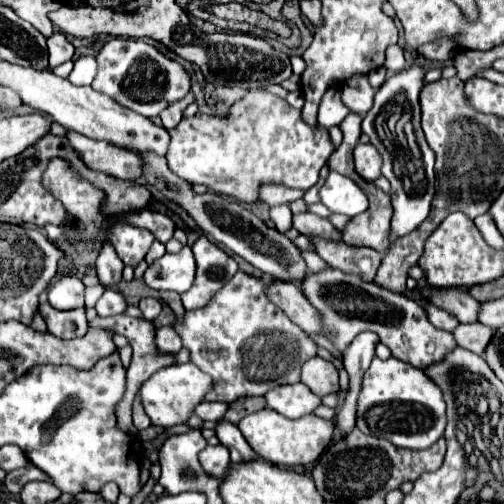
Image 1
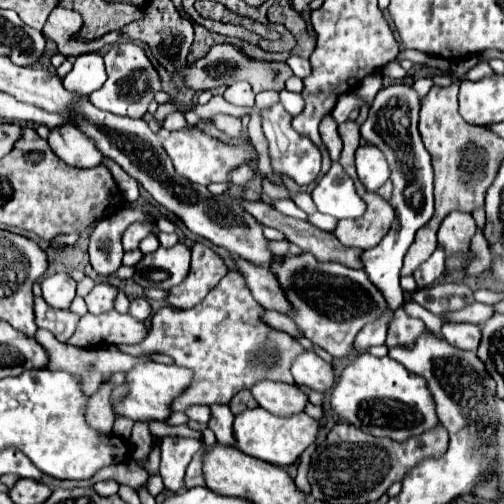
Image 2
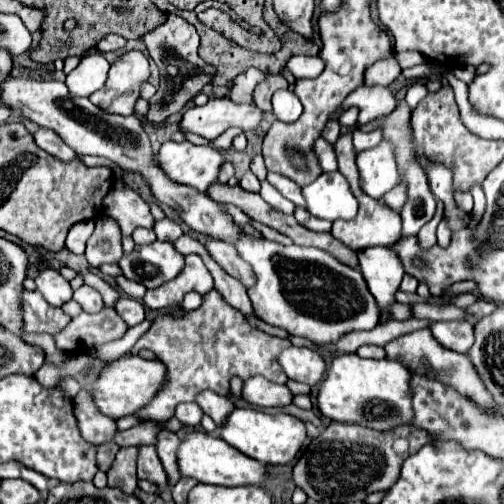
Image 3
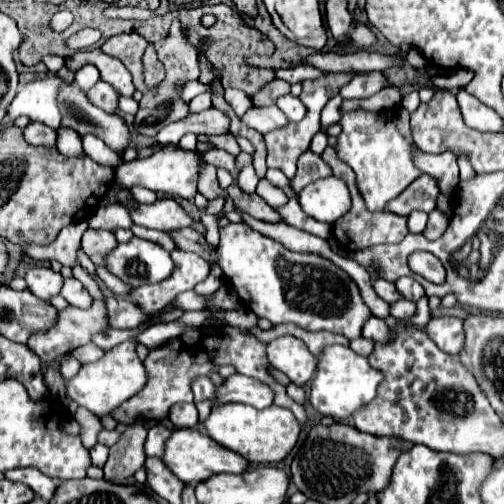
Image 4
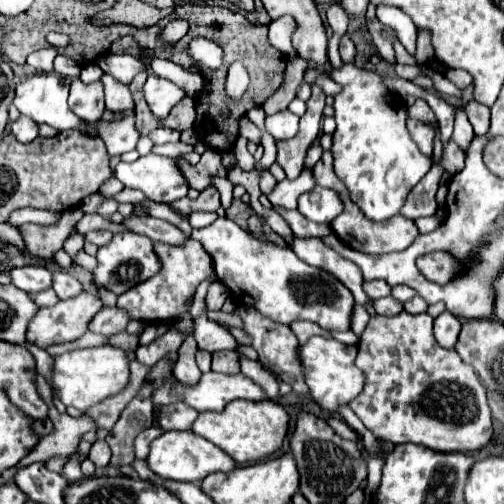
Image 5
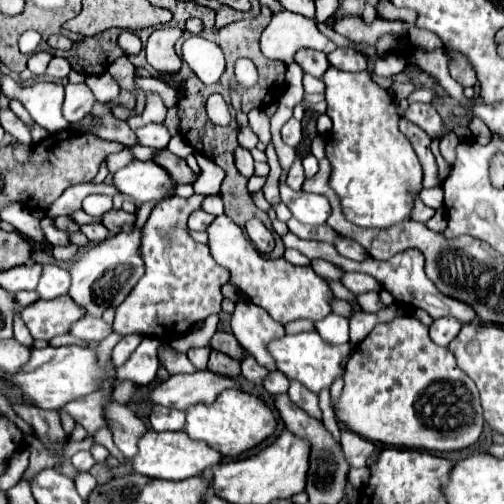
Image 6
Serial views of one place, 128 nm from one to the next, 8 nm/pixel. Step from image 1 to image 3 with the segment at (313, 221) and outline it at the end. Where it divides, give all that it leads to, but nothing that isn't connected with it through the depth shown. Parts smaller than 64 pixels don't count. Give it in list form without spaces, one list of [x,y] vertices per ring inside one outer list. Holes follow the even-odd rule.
[[[268,180],[262,182],[260,196],[262,196],[272,208],[276,208],[276,210],[280,210],[280,212],[284,212],[284,214],[292,214],[294,208],[296,208],[296,206],[294,206],[290,200],[286,200],[286,198],[284,198]]]

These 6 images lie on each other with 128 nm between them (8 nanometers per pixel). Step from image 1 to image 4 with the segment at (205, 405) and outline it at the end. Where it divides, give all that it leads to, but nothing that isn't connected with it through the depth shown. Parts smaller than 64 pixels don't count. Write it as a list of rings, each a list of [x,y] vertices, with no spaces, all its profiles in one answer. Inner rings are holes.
[[[174,404],[170,408],[168,420],[176,428],[194,428],[198,426],[198,410],[194,404]]]

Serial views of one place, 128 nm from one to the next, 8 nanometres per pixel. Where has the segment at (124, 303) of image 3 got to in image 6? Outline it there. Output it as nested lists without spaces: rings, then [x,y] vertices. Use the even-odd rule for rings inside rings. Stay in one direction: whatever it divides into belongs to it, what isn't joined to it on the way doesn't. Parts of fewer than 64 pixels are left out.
[[[84,316],[70,328],[72,336],[80,340],[96,340],[96,342],[104,340],[110,332],[112,332],[112,326],[108,326],[102,318],[92,318],[92,316]]]

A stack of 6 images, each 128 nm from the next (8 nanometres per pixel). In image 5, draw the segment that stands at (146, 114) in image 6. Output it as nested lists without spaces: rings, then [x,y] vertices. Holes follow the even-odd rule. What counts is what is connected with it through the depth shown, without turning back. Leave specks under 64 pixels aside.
[[[148,76],[146,84],[144,84],[144,97],[154,118],[164,118],[168,116],[168,112],[172,110],[172,106],[182,100],[186,94],[174,86],[172,82],[168,80],[162,80],[158,76]],[[134,116],[124,118],[100,118],[92,122],[92,128],[96,126],[98,136],[106,142],[108,156],[120,156],[124,152],[130,152],[136,148],[136,142],[140,138],[140,132],[134,128]]]

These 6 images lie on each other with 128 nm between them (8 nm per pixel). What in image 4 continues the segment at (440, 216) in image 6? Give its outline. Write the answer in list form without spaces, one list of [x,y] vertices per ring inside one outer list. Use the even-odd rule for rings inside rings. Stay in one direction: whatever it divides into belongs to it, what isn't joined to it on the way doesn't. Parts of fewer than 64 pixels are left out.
[[[412,212],[408,216],[408,230],[412,234],[422,234],[424,228],[426,228],[426,220],[428,220],[426,212]]]

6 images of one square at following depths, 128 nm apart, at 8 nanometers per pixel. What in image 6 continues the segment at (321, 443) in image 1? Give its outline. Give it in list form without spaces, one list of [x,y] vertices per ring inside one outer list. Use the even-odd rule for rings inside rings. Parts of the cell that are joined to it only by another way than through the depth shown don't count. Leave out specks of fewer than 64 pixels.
[[[224,390],[212,404],[194,404],[186,410],[186,426],[184,432],[192,440],[202,440],[210,448],[218,450],[224,458],[236,458],[238,454],[254,448],[264,438],[268,438],[276,428],[276,420],[272,410],[256,396],[246,394],[242,390]]]

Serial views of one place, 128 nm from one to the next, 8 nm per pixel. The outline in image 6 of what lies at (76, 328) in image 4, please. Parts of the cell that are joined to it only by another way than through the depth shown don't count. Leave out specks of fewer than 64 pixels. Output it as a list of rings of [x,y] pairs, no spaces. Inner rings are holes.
[[[64,294],[54,300],[36,300],[34,304],[22,308],[20,316],[32,338],[50,340],[58,334],[66,334],[70,326],[84,316],[84,310]]]

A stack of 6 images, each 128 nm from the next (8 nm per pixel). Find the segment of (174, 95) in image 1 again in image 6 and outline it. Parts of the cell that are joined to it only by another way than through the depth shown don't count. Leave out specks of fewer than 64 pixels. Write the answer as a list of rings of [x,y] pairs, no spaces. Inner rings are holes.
[[[66,84],[64,90],[66,90],[66,96],[64,96],[62,114],[70,124],[74,124],[90,112],[94,104],[94,96],[86,84]]]

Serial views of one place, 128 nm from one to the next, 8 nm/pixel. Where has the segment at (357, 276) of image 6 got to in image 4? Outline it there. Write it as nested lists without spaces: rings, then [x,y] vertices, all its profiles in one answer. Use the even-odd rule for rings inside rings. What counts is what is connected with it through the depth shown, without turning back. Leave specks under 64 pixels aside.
[[[374,280],[372,286],[374,286],[376,294],[378,294],[382,300],[386,300],[388,304],[392,304],[392,302],[396,302],[396,300],[400,298],[400,294],[398,294],[398,290],[396,290],[396,286],[394,286],[392,282],[386,282],[386,280]]]

